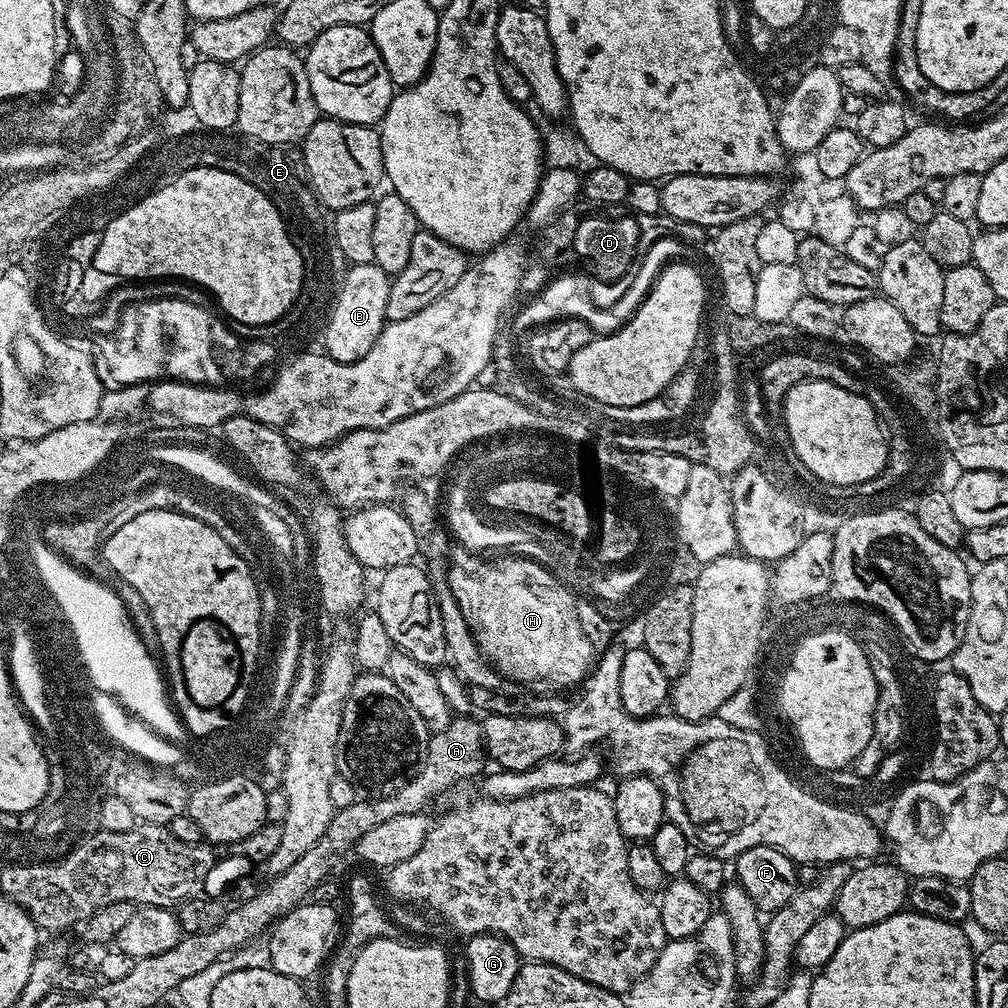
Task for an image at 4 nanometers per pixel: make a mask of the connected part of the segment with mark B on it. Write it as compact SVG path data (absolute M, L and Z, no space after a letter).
M373 263L354 264L345 271L344 281L332 302L332 312L327 324L322 328L323 351L332 360L338 362L358 362L378 342L378 334L382 334L388 320L386 302L390 296L392 285L389 273Z

